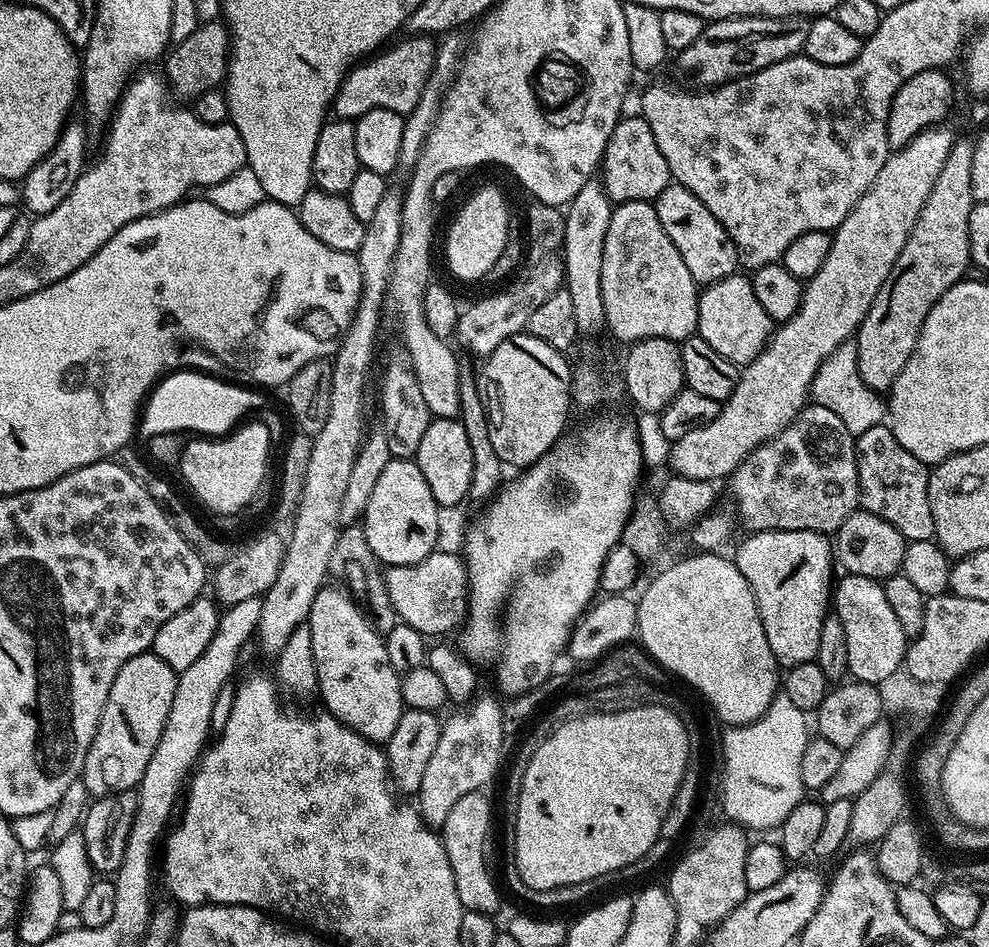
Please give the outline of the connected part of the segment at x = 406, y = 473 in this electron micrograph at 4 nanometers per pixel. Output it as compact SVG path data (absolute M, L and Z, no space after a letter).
M415 459L387 461L389 464L376 476L372 489L368 492L368 501L362 504L362 527L366 534L366 542L370 542L370 550L379 558L384 566L406 566L422 562L430 553L437 551L440 540L440 515L442 509L437 504L434 494L430 494L430 485L418 470Z

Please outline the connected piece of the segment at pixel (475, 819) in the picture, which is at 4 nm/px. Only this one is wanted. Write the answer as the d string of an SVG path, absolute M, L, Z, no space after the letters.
M483 791L471 792L451 808L442 829L442 839L446 858L450 858L450 870L454 870L454 886L458 890L460 905L469 912L496 914L500 908L500 892L492 881L492 872L488 869L488 856L484 853L488 848L488 831L492 828L492 804L484 795Z

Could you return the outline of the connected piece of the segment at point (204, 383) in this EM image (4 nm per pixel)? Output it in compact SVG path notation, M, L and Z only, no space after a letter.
M174 372L163 377L145 401L138 432L149 440L158 434L183 432L221 436L230 432L260 402L258 393L206 372Z

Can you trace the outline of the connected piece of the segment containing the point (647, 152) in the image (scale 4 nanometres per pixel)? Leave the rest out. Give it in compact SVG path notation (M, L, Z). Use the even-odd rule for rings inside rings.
M625 115L618 121L604 151L602 183L608 197L616 204L631 200L654 202L658 194L662 194L662 190L673 183L670 166L666 166L666 158L662 158L662 150L658 150L658 142L654 142L650 126L644 121L643 115L635 115Z

